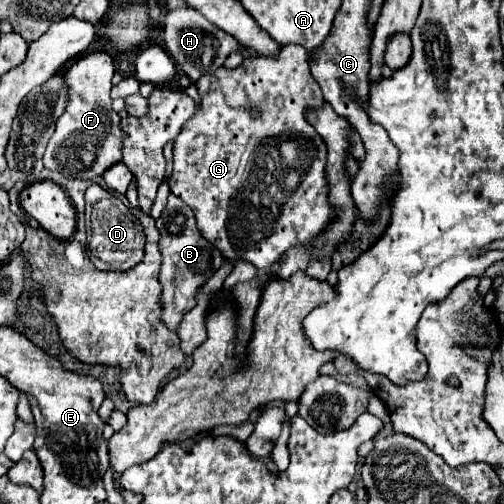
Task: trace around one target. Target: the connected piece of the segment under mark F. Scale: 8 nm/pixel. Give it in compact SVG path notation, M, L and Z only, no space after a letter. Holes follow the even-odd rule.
M93 52L73 62L71 68L63 74L65 86L69 86L69 104L63 116L59 118L57 130L45 148L43 154L45 168L61 172L69 178L93 180L97 176L103 176L103 172L109 170L113 164L121 162L121 144L123 144L119 128L121 118L111 108L111 96L109 96L113 72L115 68L111 56L105 52ZM71 162L77 162L77 166L69 166Z

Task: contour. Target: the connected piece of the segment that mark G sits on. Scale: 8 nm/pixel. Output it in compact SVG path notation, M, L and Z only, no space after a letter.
M295 44L283 46L275 56L249 58L233 70L221 68L205 74L197 80L197 88L201 108L173 140L171 194L195 212L203 238L213 242L225 260L245 260L257 268L269 268L287 248L321 234L335 216L327 200L327 148L315 128L305 120L305 108L319 108L325 102L319 84L309 74L307 50Z

